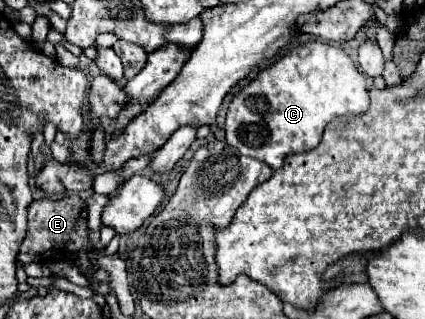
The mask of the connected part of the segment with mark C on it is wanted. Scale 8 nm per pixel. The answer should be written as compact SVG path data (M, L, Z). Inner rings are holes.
M308 41L258 71L246 87L234 93L226 113L224 135L226 143L242 155L280 169L286 155L318 147L322 131L330 121L364 113L368 105L366 79L352 59L340 47Z

